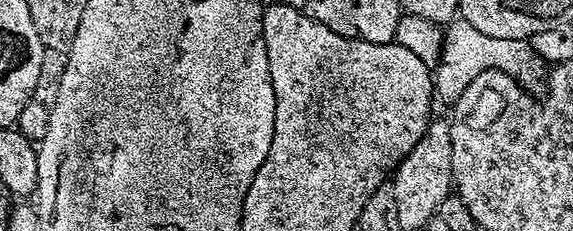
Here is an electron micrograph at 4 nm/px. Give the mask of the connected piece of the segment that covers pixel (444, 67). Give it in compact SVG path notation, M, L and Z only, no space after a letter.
M454 19L444 26L444 37L442 39L441 57L435 64L433 73L433 88L436 96L441 97L446 103L452 103L467 91L467 85L477 75L483 75L488 69L498 69L507 75L511 75L525 89L536 90L536 85L546 80L547 64L532 49L528 40L519 39L495 39L495 35L483 35L483 31L471 27L463 19Z

